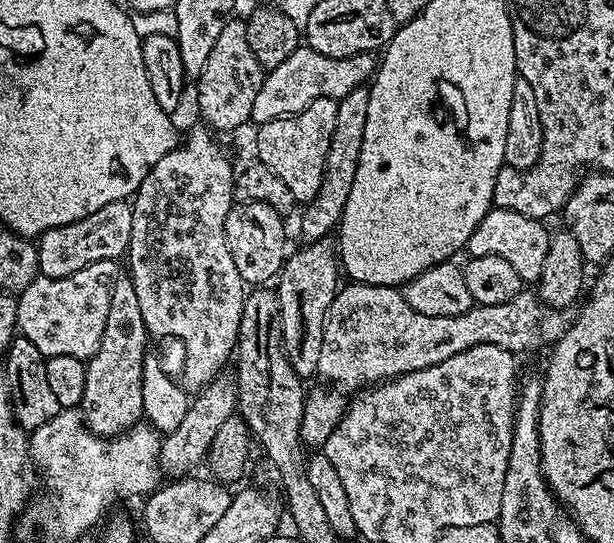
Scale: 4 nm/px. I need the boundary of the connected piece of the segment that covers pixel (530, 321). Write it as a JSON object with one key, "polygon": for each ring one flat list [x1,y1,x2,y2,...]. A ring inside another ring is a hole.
{"polygon":[[535,291,520,292,509,300,501,299,499,304,476,304,466,314,434,316,434,362,446,362,446,358,454,358,454,354,479,344,498,346,513,354,539,344,555,345,566,331,566,320,560,316,563,315,559,311,545,308]]}

